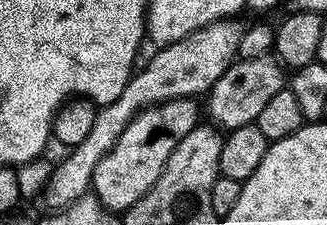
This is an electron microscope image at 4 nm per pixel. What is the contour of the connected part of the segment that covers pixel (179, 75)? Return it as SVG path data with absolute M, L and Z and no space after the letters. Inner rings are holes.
M240 18L217 19L213 23L193 31L185 39L166 43L145 63L142 71L134 70L129 76L119 97L108 100L101 112L92 116L93 124L85 131L85 136L73 147L73 152L58 165L49 179L45 199L53 209L64 209L90 190L95 165L111 153L119 133L140 111L157 103L170 103L172 99L192 99L204 96L223 77L229 64L238 58L237 50L241 40L243 23ZM97 115L97 116L96 116Z

